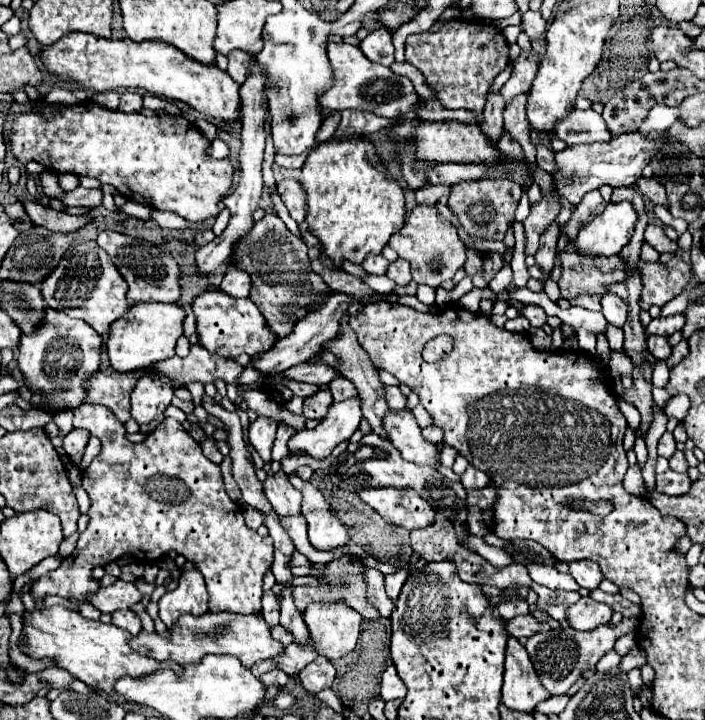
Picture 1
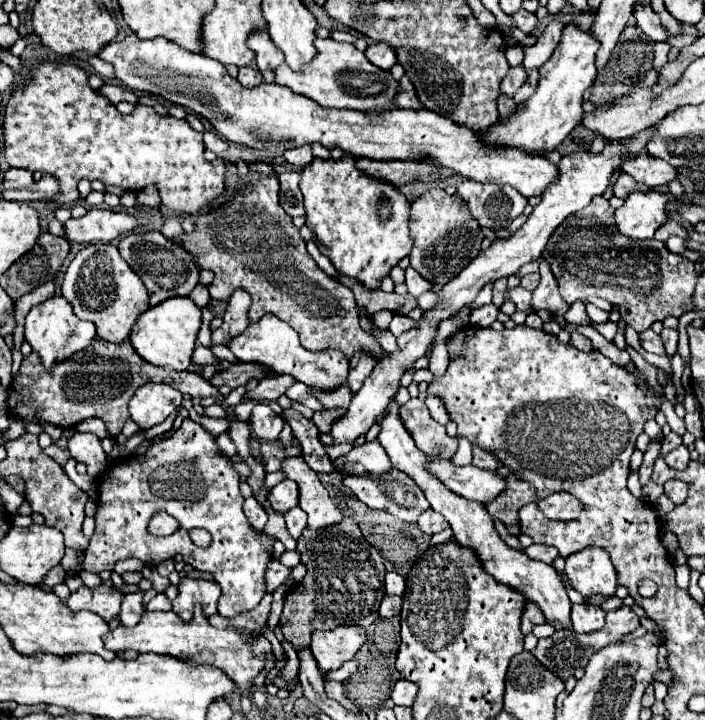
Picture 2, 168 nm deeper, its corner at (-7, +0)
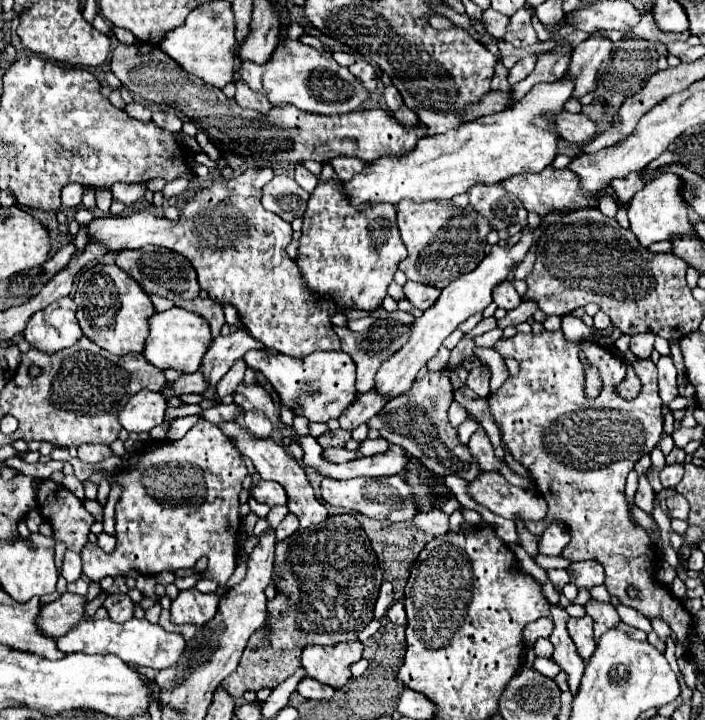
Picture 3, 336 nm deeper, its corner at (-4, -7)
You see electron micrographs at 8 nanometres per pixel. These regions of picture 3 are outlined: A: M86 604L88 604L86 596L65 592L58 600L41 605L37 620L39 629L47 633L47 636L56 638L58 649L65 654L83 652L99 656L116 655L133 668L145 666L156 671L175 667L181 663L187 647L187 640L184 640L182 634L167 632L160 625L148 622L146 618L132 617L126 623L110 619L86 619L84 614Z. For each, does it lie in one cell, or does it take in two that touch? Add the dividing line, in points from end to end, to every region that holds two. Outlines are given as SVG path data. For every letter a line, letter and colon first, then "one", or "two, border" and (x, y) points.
A: two, border (87, 619), (72, 627), (57, 639)

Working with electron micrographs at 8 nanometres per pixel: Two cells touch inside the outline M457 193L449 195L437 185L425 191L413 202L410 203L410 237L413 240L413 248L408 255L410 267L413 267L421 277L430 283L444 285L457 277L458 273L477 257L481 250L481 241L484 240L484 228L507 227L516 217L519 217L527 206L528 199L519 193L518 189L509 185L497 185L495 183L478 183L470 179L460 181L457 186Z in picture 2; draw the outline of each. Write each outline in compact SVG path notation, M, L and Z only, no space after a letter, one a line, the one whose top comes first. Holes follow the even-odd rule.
M464 179L456 189L456 196L466 201L474 219L483 229L507 227L528 205L528 199L509 185Z
M437 185L410 203L409 227L414 242L408 255L410 267L430 283L445 286L482 251L483 228L474 219L466 201L456 194L447 194Z

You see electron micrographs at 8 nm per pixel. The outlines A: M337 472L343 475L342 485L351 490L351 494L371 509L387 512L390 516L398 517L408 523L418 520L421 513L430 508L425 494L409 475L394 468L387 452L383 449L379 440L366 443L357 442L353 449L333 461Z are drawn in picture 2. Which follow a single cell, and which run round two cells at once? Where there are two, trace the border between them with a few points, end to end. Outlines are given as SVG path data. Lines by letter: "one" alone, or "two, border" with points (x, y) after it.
A: two, border (392, 466), (378, 475), (369, 473), (364, 475), (343, 475)

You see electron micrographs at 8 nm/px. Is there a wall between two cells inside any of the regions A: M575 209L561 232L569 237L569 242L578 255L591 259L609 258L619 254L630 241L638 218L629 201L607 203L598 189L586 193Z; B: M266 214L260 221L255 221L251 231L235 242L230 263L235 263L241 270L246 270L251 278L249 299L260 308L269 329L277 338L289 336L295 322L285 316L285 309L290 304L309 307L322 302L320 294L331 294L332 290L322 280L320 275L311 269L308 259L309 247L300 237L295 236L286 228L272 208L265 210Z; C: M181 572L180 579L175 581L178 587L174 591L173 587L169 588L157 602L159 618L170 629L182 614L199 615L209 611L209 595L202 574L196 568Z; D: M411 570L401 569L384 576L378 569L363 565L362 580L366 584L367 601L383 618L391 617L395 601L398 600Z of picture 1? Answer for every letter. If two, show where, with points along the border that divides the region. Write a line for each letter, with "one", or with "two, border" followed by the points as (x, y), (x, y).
A: two, border (608, 203), (599, 214), (589, 220), (575, 234), (570, 243)
B: one
C: one
D: two, border (385, 576), (385, 592), (394, 602)

